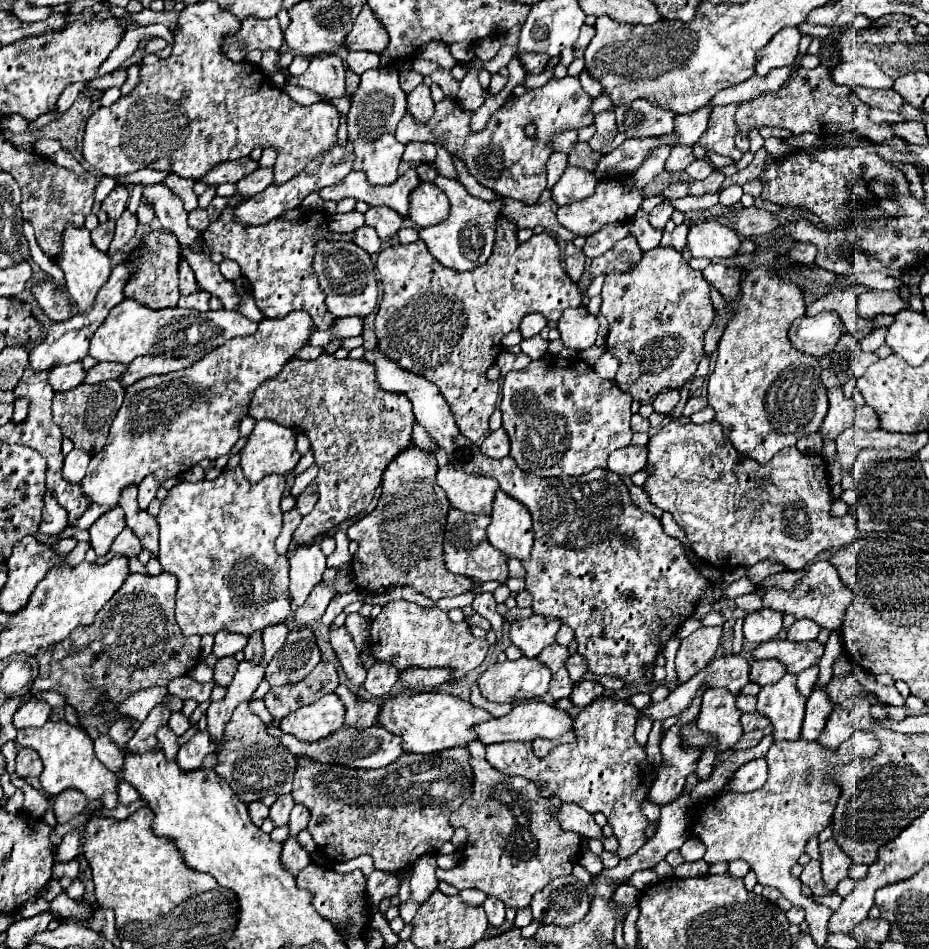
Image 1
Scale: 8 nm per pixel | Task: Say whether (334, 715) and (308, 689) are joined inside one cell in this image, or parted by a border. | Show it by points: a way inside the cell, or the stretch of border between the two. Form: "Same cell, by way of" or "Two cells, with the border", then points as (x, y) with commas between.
Two cells, with the border (280, 721), (296, 711), (296, 709), (311, 705), (324, 695), (334, 692)

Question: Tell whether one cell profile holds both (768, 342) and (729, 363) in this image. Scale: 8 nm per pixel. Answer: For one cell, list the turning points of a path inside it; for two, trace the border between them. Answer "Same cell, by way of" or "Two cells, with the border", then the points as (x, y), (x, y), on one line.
Same cell, by way of (749, 350)

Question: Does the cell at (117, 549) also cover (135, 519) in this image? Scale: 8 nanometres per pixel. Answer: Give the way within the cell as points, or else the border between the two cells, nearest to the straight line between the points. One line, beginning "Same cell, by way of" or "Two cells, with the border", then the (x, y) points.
Two cells, with the border (127, 526), (132, 530), (132, 533), (136, 534), (136, 537), (140, 540), (143, 550)

